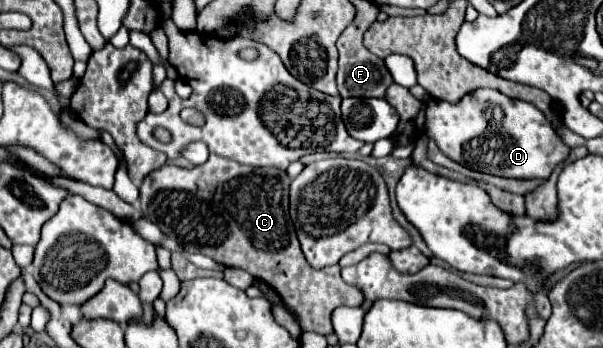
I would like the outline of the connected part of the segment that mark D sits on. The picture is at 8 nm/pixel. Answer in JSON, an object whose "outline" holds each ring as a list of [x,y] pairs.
{"outline":[[[489,88],[475,90],[457,104],[431,98],[425,112],[425,134],[435,140],[441,152],[479,172],[505,178],[549,178],[553,168],[569,154],[569,146],[561,142],[539,108]]]}

